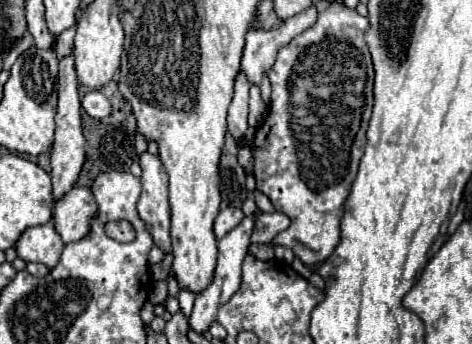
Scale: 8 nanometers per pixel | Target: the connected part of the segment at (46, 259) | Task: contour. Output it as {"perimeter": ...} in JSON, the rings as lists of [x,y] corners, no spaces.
{"perimeter":[[[54,220],[24,230],[24,234],[16,244],[18,258],[22,258],[24,262],[40,262],[48,268],[54,268],[58,264],[62,248],[64,242],[54,226]]]}

